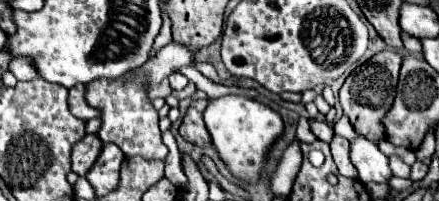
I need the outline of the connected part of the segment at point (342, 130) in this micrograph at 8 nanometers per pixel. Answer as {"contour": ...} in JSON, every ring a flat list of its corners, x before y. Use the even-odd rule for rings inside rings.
{"contour":[[341,116,335,122,335,134,349,140,349,144,351,144,351,162,359,172,359,182,363,182,363,184,369,184,369,182,387,184,387,180,391,178,389,160,377,148,375,142,371,142,369,138,363,138,353,128,353,124,349,122,347,116]]}

